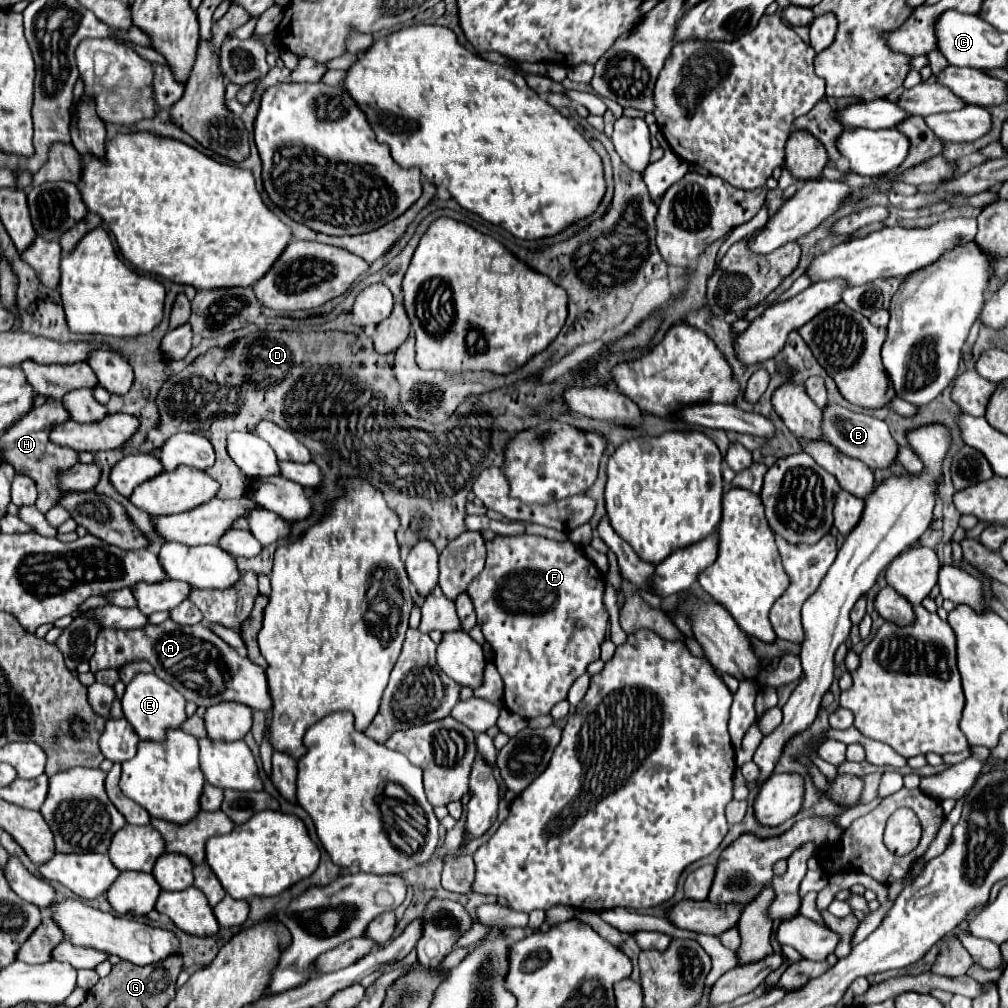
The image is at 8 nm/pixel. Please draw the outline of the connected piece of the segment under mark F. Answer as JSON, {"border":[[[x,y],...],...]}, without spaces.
{"border":[[[519,534],[519,536],[495,536],[491,542],[487,542],[487,562],[485,568],[479,572],[479,576],[475,576],[475,580],[469,584],[467,594],[475,606],[475,614],[477,614],[477,622],[483,630],[485,640],[491,644],[493,648],[493,664],[497,666],[503,682],[505,682],[505,694],[503,694],[503,702],[505,708],[509,712],[519,714],[525,720],[549,714],[551,708],[567,698],[567,690],[569,686],[575,682],[575,678],[579,678],[587,664],[599,658],[599,646],[605,640],[605,630],[607,630],[607,620],[609,614],[603,606],[603,590],[605,590],[605,582],[603,582],[603,574],[597,570],[597,566],[585,556],[583,548],[577,548],[571,540],[565,542],[557,542],[557,540],[547,540],[541,536],[527,536],[527,534]]]}

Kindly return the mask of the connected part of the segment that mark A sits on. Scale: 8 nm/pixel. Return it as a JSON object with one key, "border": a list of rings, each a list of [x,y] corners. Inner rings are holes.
{"border":[[[165,620],[163,624],[145,624],[139,630],[99,630],[95,640],[95,654],[91,656],[91,672],[105,668],[121,670],[129,662],[145,660],[155,668],[155,676],[169,682],[185,700],[195,702],[197,706],[213,706],[221,700],[233,700],[251,706],[253,710],[269,712],[273,700],[269,694],[267,674],[261,666],[253,664],[249,658],[239,656],[227,642],[213,634],[203,624],[175,624]]]}

